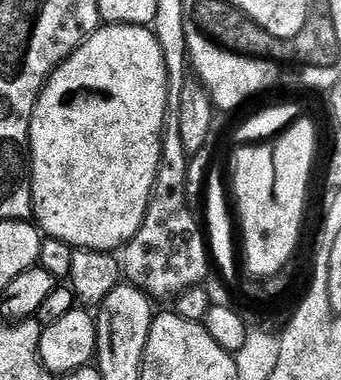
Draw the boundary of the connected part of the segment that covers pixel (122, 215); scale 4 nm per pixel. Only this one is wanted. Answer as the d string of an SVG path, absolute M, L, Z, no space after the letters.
M104 24L85 40L78 51L65 58L48 78L48 83L40 91L38 102L28 131L30 153L30 175L32 178L32 215L45 237L66 242L73 250L89 248L95 252L115 253L123 249L128 241L138 234L146 218L148 204L152 201L152 190L156 187L156 175L160 169L160 149L164 135L164 116L168 113L168 67L164 61L164 51L155 31L143 24Z

